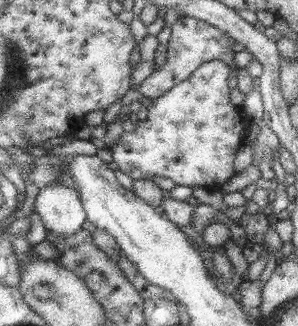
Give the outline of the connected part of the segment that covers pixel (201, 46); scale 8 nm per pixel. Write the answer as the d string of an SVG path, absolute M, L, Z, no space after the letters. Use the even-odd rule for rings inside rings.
M179 17L178 20L170 26L170 35L166 44L166 57L164 64L155 72L153 71L138 86L138 91L143 97L153 100L160 97L164 92L174 87L176 83L184 81L200 64L210 60L220 60L229 67L228 87L236 87L236 73L238 67L234 65L231 45L234 39L230 39L224 31L212 27L207 22L190 17Z

